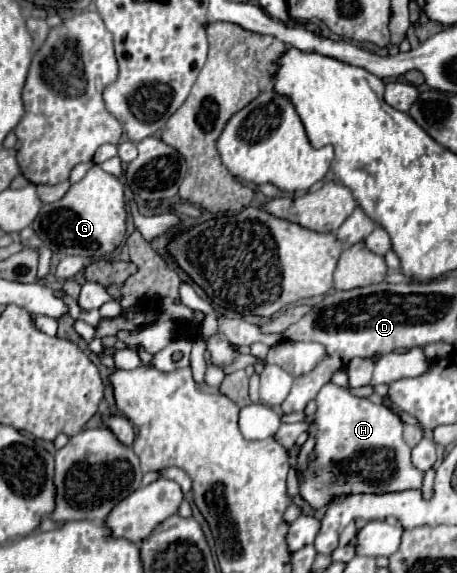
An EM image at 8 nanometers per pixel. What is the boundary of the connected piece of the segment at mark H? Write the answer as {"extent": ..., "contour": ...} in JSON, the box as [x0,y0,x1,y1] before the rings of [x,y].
{"extent":[299,383,423,509],"contour":[[[327,383],[321,387],[311,435],[317,439],[315,467],[305,467],[307,481],[299,483],[301,497],[315,509],[329,499],[349,493],[383,493],[417,489],[423,471],[411,461],[411,447],[403,439],[403,421],[385,405],[355,397],[351,391]]]}

